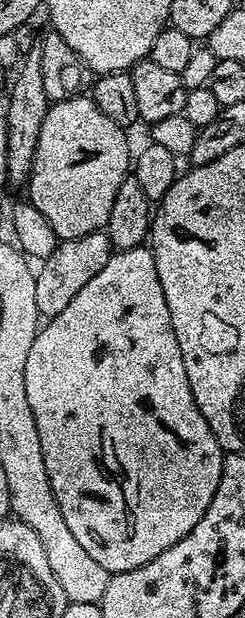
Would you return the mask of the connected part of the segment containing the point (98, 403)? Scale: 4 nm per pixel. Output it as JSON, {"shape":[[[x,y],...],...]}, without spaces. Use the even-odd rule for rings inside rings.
{"shape":[[[147,245],[115,251],[112,258],[106,260],[106,268],[102,268],[102,272],[98,272],[98,276],[94,276],[94,280],[90,280],[90,284],[86,284],[86,288],[82,288],[82,292],[78,292],[74,300],[70,300],[70,305],[62,308],[58,316],[47,319],[37,329],[34,344],[30,344],[30,356],[26,356],[26,400],[30,400],[30,412],[34,412],[34,424],[38,424],[38,440],[42,444],[42,460],[46,460],[46,476],[50,476],[50,488],[58,500],[58,508],[62,508],[62,517],[66,519],[70,533],[78,540],[78,544],[82,544],[82,548],[86,548],[86,552],[90,552],[90,557],[98,560],[98,564],[102,564],[102,568],[106,568],[109,575],[138,568],[154,560],[154,556],[162,556],[162,552],[178,544],[178,540],[182,540],[182,536],[186,536],[194,528],[194,524],[202,520],[206,508],[210,508],[210,500],[214,500],[218,492],[225,451],[221,450],[214,432],[210,432],[210,424],[206,424],[206,416],[202,416],[202,412],[198,412],[198,404],[194,404],[194,396],[190,392],[190,380],[186,380],[186,364],[182,364],[182,348],[178,348],[178,336],[174,336],[174,324],[170,324],[170,308],[166,308],[166,296],[162,296],[162,280],[158,280],[158,268],[154,268],[154,256]]]}

